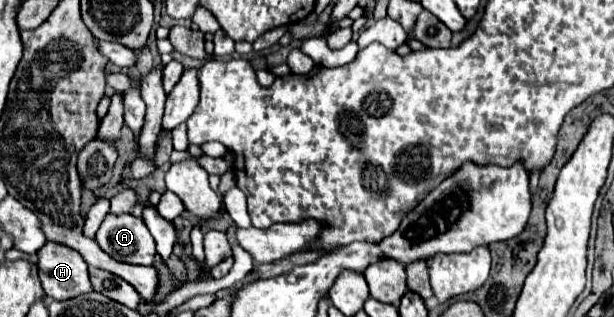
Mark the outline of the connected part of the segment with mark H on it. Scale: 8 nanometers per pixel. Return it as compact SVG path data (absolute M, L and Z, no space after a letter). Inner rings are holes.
M48 241L38 249L38 273L44 291L52 299L64 301L92 291L86 261L62 243Z

